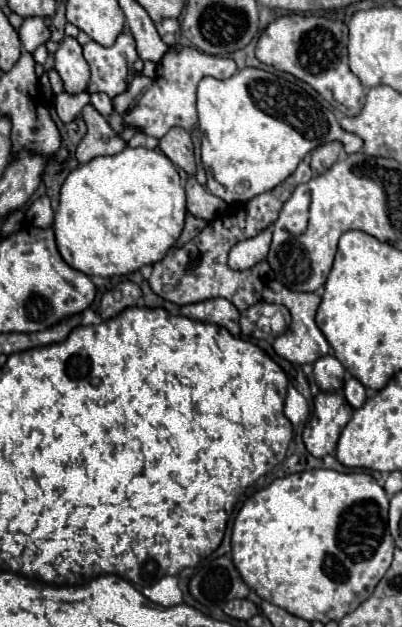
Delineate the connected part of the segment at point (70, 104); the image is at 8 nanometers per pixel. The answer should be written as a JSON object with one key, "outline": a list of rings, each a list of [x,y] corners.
{"outline":[[[87,91],[79,93],[79,95],[69,95],[69,93],[55,95],[55,109],[57,109],[57,115],[63,123],[71,123],[87,103],[89,103]]]}

